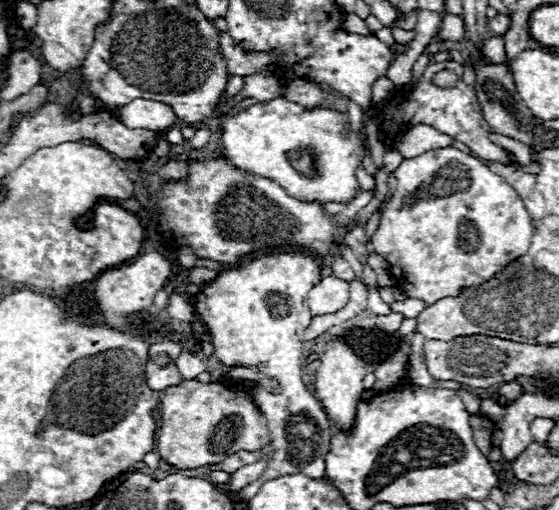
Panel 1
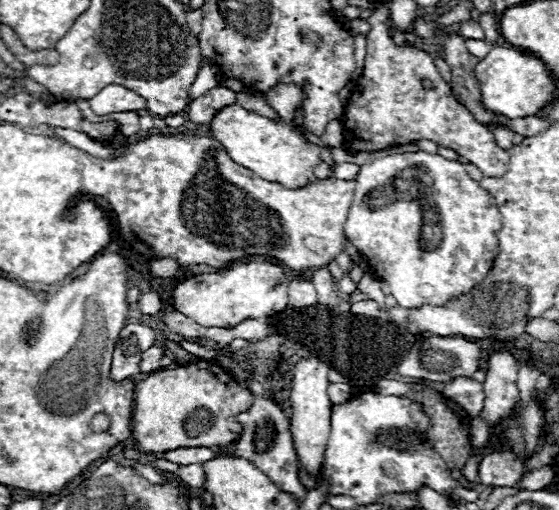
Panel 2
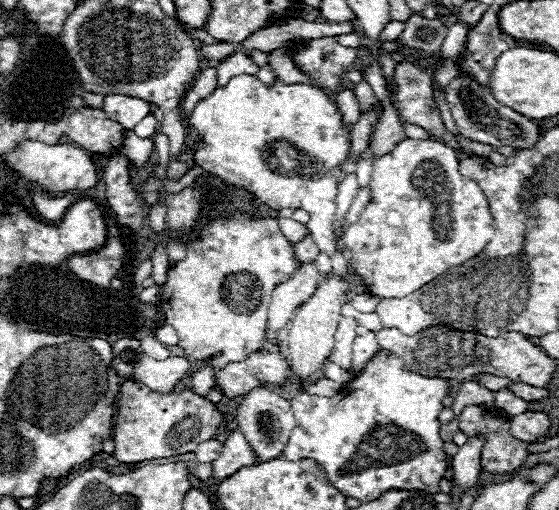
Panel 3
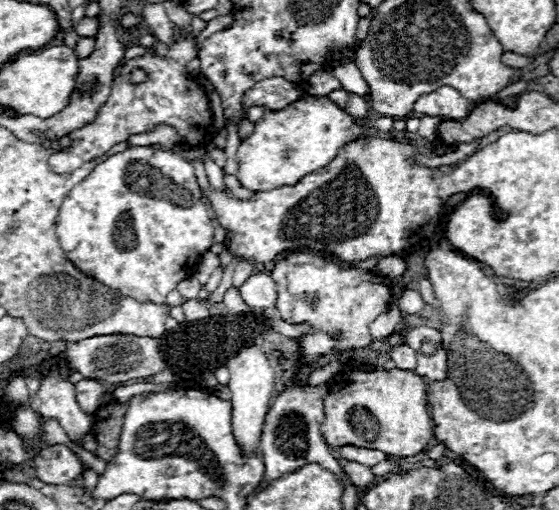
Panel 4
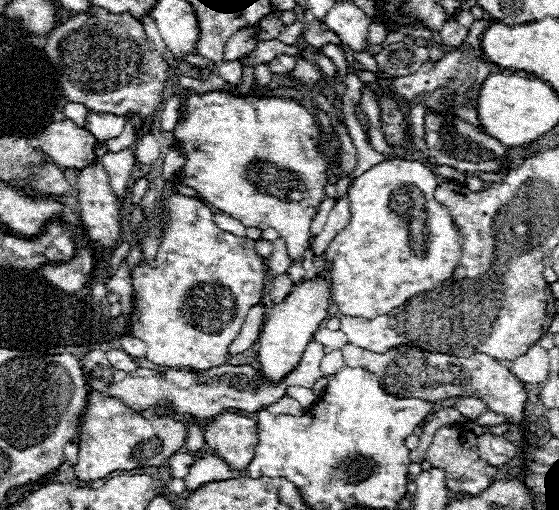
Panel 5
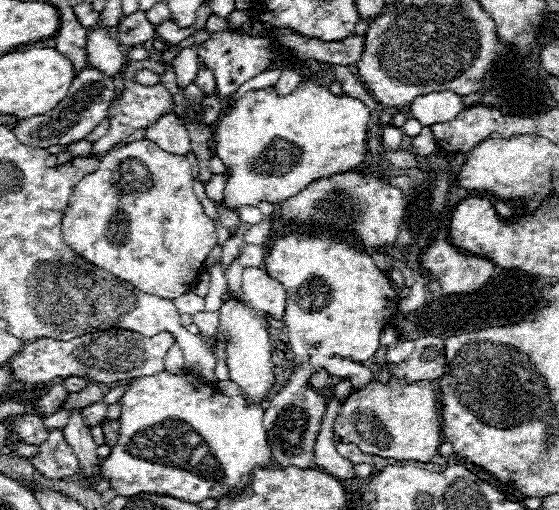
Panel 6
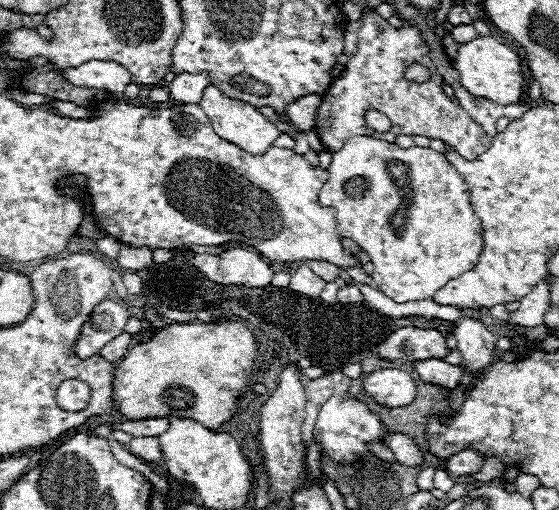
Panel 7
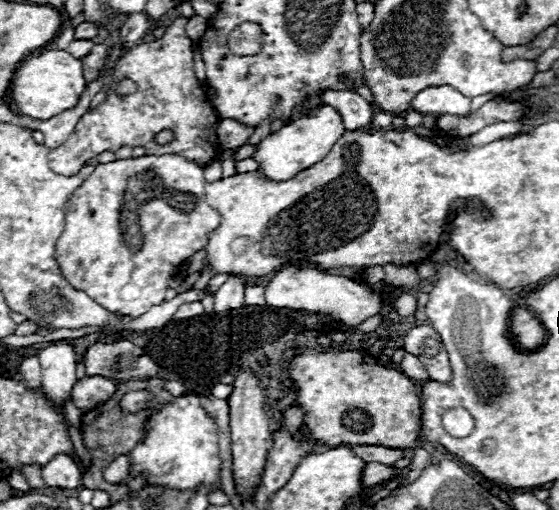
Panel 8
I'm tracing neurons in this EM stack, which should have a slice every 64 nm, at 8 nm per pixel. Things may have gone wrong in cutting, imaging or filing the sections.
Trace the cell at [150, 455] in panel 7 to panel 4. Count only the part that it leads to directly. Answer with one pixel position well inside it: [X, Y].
[360, 476]

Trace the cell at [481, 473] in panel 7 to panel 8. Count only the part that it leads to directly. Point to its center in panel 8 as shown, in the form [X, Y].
[30, 472]

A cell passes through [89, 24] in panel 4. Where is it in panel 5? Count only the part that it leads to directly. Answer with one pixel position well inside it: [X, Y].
[453, 33]

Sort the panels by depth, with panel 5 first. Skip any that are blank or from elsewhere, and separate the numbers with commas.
5, 3, 6, 1, 4, 2, 8, 7

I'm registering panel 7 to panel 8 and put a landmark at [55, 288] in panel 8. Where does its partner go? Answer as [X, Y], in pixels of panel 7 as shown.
[480, 274]

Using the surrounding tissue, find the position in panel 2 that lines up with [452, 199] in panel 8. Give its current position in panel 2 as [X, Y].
[106, 199]

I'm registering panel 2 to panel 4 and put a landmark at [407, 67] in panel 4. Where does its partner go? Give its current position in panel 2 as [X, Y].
[151, 67]

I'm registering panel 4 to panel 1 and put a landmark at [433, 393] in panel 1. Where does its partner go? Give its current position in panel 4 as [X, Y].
[158, 389]

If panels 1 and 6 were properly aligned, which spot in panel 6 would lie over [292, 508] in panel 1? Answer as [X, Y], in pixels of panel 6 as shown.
[301, 501]

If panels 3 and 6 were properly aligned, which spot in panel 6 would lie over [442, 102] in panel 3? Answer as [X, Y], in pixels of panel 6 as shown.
[116, 102]

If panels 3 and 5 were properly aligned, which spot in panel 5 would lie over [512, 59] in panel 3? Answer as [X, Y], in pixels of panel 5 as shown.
[491, 85]

